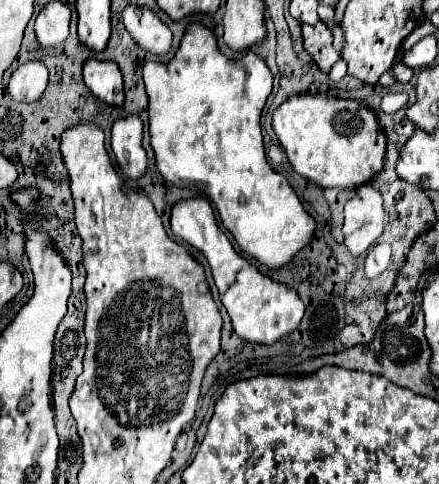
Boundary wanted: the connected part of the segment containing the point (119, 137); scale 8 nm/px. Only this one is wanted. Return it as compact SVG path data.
M138 113L114 121L112 149L126 177L136 179L146 171L146 151L142 149L142 119Z

